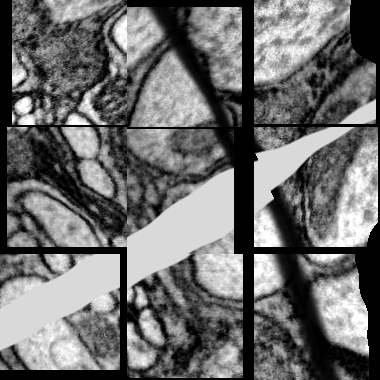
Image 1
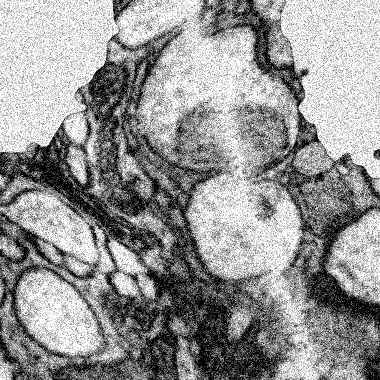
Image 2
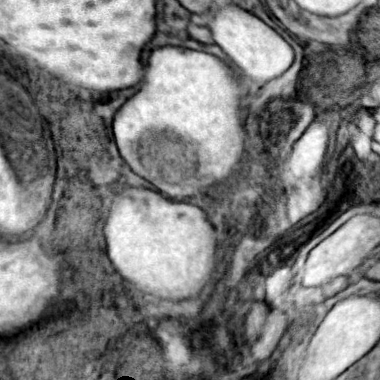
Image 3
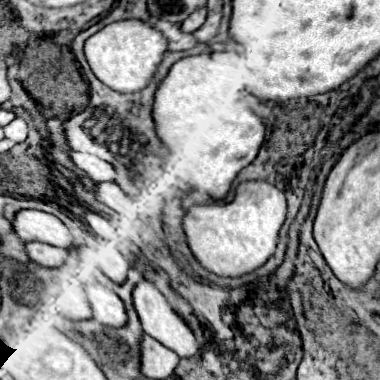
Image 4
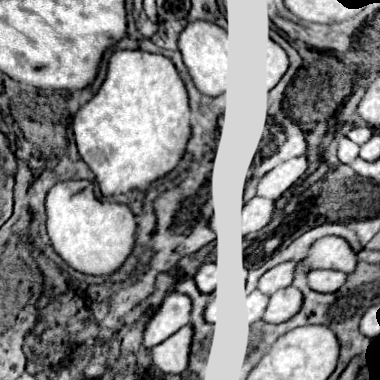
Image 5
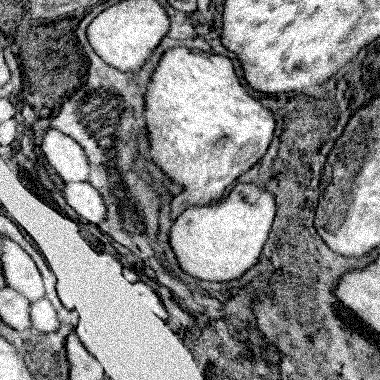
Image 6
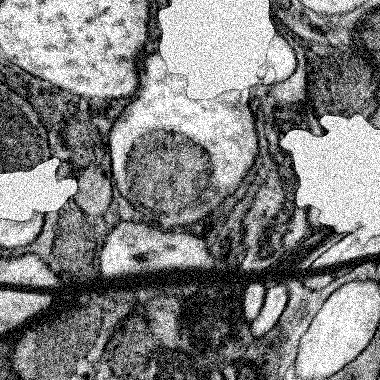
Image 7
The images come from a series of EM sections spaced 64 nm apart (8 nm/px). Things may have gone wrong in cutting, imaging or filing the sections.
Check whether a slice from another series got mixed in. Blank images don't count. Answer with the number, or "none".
none

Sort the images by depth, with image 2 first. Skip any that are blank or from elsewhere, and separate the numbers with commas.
2, 7, 3, 1, 6, 5, 4

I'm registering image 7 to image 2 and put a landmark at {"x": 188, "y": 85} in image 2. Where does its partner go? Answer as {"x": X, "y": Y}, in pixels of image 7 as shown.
{"x": 215, "y": 119}

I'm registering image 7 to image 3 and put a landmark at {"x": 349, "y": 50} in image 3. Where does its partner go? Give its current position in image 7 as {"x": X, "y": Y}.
{"x": 354, "y": 54}

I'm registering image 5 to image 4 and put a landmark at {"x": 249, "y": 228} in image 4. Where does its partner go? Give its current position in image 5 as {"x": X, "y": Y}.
{"x": 71, "y": 218}

